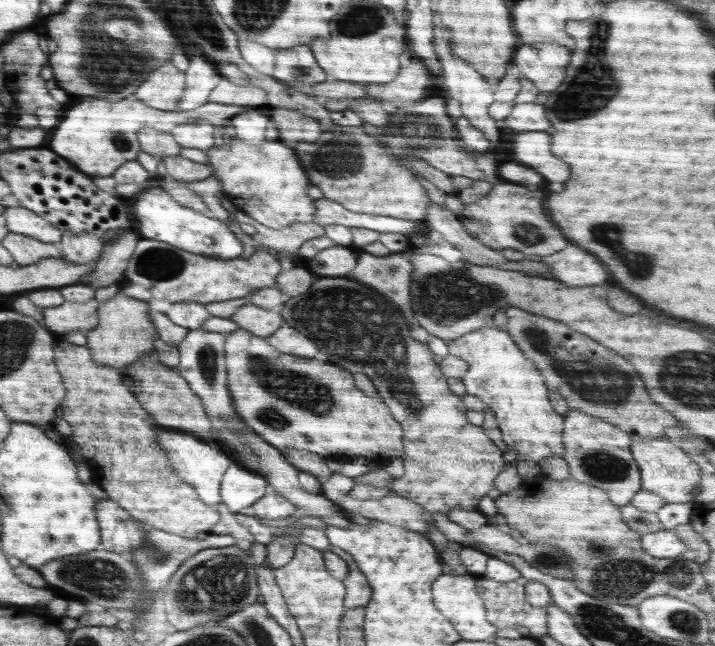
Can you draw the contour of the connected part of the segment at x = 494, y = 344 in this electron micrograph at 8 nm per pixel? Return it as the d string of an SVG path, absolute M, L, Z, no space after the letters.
M486 321L486 324L478 330L473 330L460 338L451 340L447 343L450 354L465 360L469 371L461 378L464 383L464 390L467 395L476 396L483 400L490 407L496 420L498 428L501 430L503 441L507 444L508 452L516 450L518 452L517 460L533 460L540 464L541 460L552 455L558 455L563 458L563 416L558 414L548 400L548 388L545 386L543 376L534 368L534 364L524 353L510 340L510 335L506 328L497 327L492 321Z

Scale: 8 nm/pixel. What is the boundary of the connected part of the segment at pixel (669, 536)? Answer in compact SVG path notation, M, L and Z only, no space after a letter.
M662 529L641 535L641 545L648 554L661 559L682 557L687 549L675 529Z

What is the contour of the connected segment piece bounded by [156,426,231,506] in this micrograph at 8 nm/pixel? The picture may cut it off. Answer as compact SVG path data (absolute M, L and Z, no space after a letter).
M157 427L157 443L165 450L169 465L177 472L177 477L195 488L200 500L207 505L217 505L221 502L220 485L225 470L231 465L230 458L216 452L212 446L208 446L202 440L196 440L194 436L186 436L186 433L172 429Z

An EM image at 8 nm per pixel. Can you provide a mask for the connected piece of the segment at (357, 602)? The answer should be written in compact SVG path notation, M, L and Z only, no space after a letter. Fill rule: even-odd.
M330 545L326 550L337 554L342 560L348 563L349 571L343 578L345 587L343 608L346 611L350 611L358 607L365 607L372 600L372 588L364 574L355 565L354 557L334 545Z

